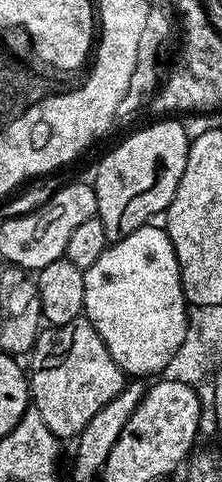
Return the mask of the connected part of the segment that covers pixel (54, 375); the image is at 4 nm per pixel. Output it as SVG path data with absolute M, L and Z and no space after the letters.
M86 317L70 324L41 329L30 351L30 402L46 420L46 428L61 440L75 439L95 415L126 385L126 375L102 344L102 336Z

